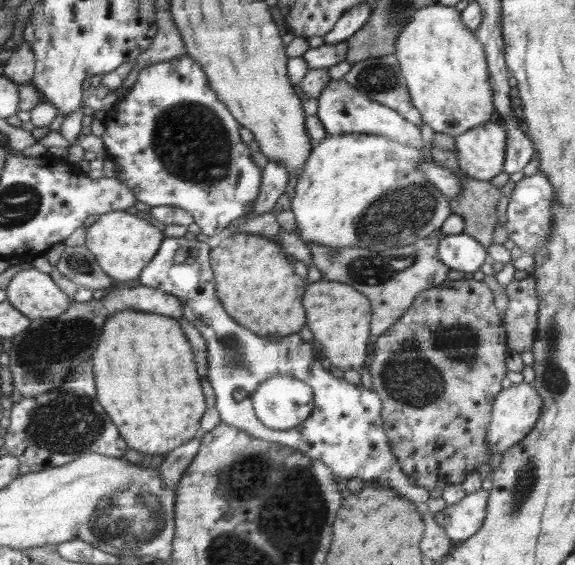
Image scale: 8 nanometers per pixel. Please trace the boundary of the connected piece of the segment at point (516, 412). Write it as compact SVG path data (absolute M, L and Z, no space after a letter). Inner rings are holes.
M521 382L509 384L505 390L496 397L492 407L492 422L488 429L486 443L492 450L492 455L507 453L511 446L526 438L536 428L537 421L541 418L544 400L540 392L531 383Z

